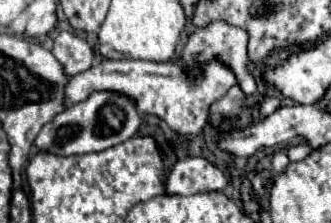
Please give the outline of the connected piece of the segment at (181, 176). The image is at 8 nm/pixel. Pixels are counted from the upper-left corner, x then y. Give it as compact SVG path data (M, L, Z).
M185 157L173 165L165 179L169 195L195 195L207 191L223 191L227 177L205 157Z

